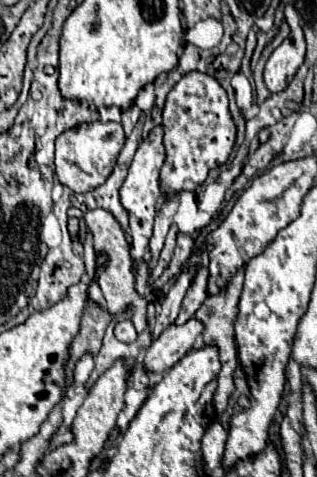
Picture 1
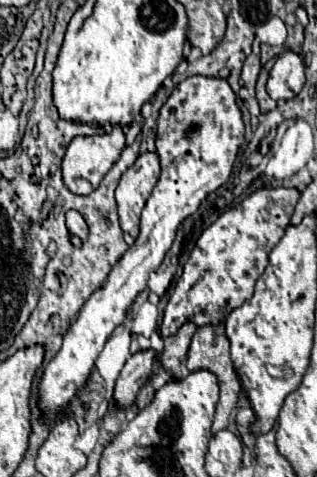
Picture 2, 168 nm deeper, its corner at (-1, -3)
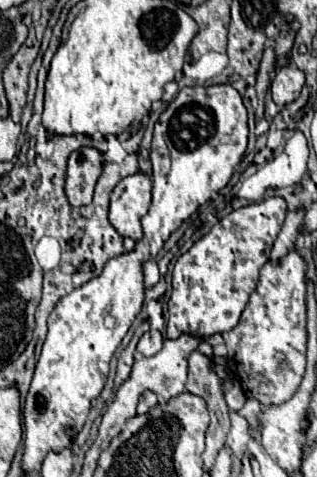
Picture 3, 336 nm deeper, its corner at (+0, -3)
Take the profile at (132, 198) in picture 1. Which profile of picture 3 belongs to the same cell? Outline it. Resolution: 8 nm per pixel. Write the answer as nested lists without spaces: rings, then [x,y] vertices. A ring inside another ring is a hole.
[[[137,171],[117,183],[111,193],[109,221],[119,235],[131,237],[135,241],[143,237],[139,219],[151,205],[151,187],[153,179],[143,171]]]

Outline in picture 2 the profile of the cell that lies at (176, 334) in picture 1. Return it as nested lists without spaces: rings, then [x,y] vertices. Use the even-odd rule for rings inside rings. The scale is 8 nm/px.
[[[148,349],[148,351],[134,353],[126,361],[122,373],[116,379],[116,387],[114,387],[114,395],[112,395],[114,401],[118,401],[124,407],[128,407],[128,405],[134,403],[138,389],[152,375],[152,369],[154,369],[154,363],[156,363],[154,355],[156,355],[156,351]]]

